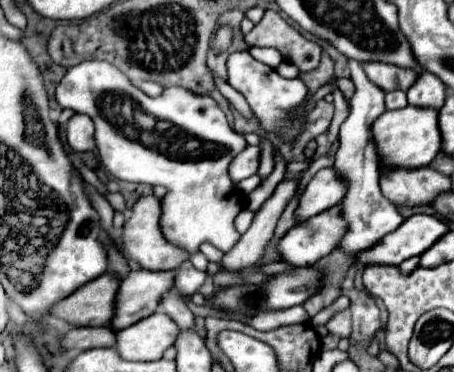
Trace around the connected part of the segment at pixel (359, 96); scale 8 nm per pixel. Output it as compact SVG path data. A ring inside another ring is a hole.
M350 60L348 66L352 70L350 78L356 86L356 92L350 98L350 116L340 126L340 148L336 152L334 168L336 168L338 176L346 182L346 194L340 200L342 218L346 220L346 232L344 232L338 248L346 254L356 254L364 248L370 248L378 240L382 240L388 232L396 230L404 218L400 216L396 206L390 204L390 200L386 200L382 196L382 190L378 188L378 180L380 180L378 156L376 156L376 148L372 144L370 126L386 110L384 108L384 92L366 78L362 64Z

